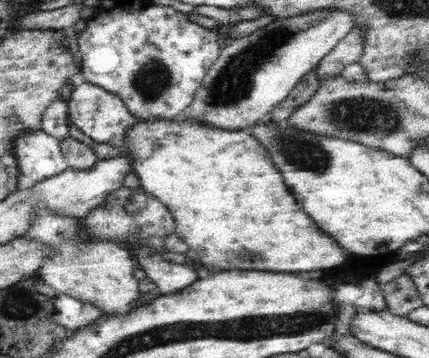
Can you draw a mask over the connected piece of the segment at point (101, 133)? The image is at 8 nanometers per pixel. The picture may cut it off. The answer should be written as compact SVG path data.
M85 82L82 85L74 86L71 98L68 102L69 116L71 122L83 133L89 136L96 143L105 143L119 148L126 130L133 124L136 118L128 112L123 100L105 90L101 86Z

